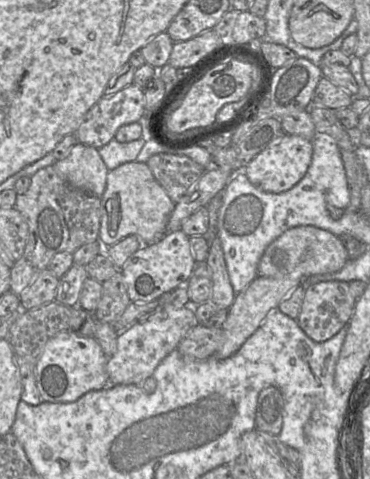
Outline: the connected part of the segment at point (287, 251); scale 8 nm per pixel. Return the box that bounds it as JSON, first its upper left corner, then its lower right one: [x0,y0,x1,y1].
[258,226,348,279]

